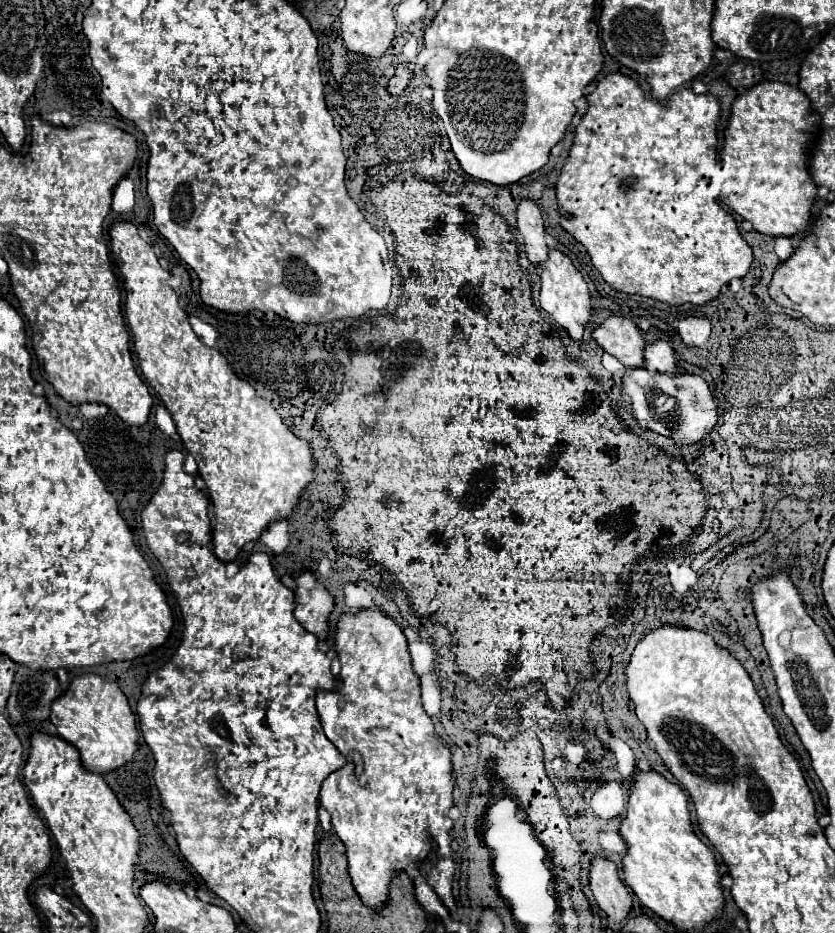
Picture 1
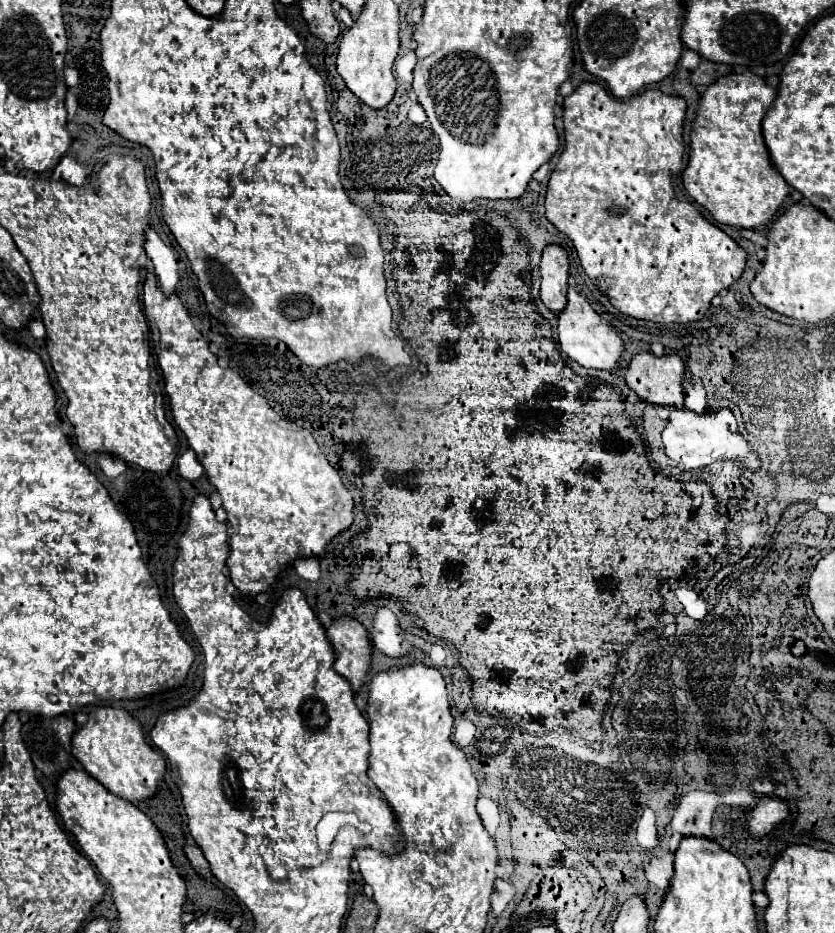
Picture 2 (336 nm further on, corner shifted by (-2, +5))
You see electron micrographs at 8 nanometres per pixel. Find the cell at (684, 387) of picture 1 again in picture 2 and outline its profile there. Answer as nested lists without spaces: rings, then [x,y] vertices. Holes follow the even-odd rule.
[[[669,408],[669,412],[671,412],[671,420],[663,430],[663,444],[665,444],[665,454],[679,468],[693,470],[693,468],[705,468],[717,460],[733,460],[741,468],[747,468],[751,472],[761,470],[759,452],[755,452],[753,446],[739,434],[737,420],[731,410],[727,408],[723,408],[721,412],[707,410],[705,416],[699,416],[689,410],[677,410],[677,408]]]

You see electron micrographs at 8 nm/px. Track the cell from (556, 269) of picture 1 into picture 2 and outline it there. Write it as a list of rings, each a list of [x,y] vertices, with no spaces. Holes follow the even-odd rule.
[[[569,288],[567,298],[569,298],[567,308],[559,314],[557,326],[561,352],[565,352],[571,360],[579,362],[583,368],[597,368],[597,370],[617,368],[617,362],[621,360],[621,354],[625,350],[621,336],[609,324],[601,322],[601,316],[591,308],[591,304],[581,294],[577,294],[577,290]]]

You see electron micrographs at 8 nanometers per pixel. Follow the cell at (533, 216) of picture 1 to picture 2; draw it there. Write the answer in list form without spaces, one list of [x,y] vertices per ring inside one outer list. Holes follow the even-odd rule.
[[[557,244],[547,246],[541,258],[541,300],[553,314],[563,312],[567,306],[567,278],[567,252]]]

